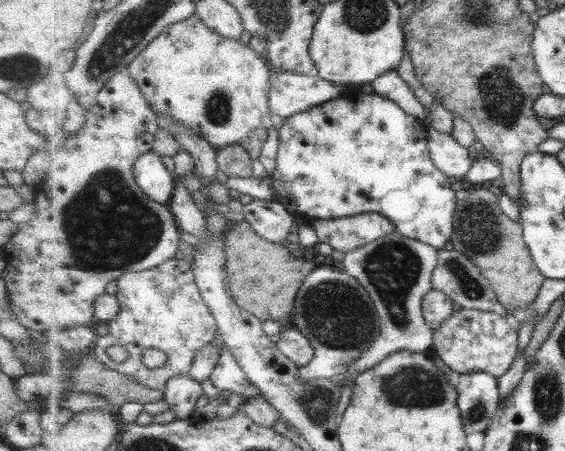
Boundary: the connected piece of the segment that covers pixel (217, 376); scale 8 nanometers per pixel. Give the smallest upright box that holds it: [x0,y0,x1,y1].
[210,346,261,401]

